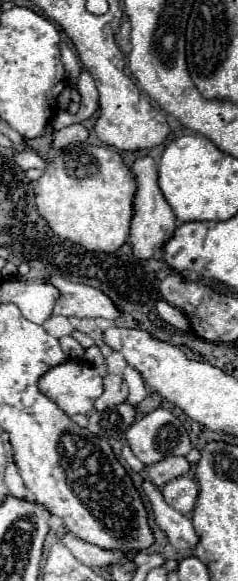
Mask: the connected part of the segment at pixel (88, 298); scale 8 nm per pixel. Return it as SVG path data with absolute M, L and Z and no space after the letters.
M50 277L52 285L60 289L60 299L54 307L52 315L64 315L64 317L104 317L104 319L118 319L122 313L110 297L96 287L72 283L68 279Z

